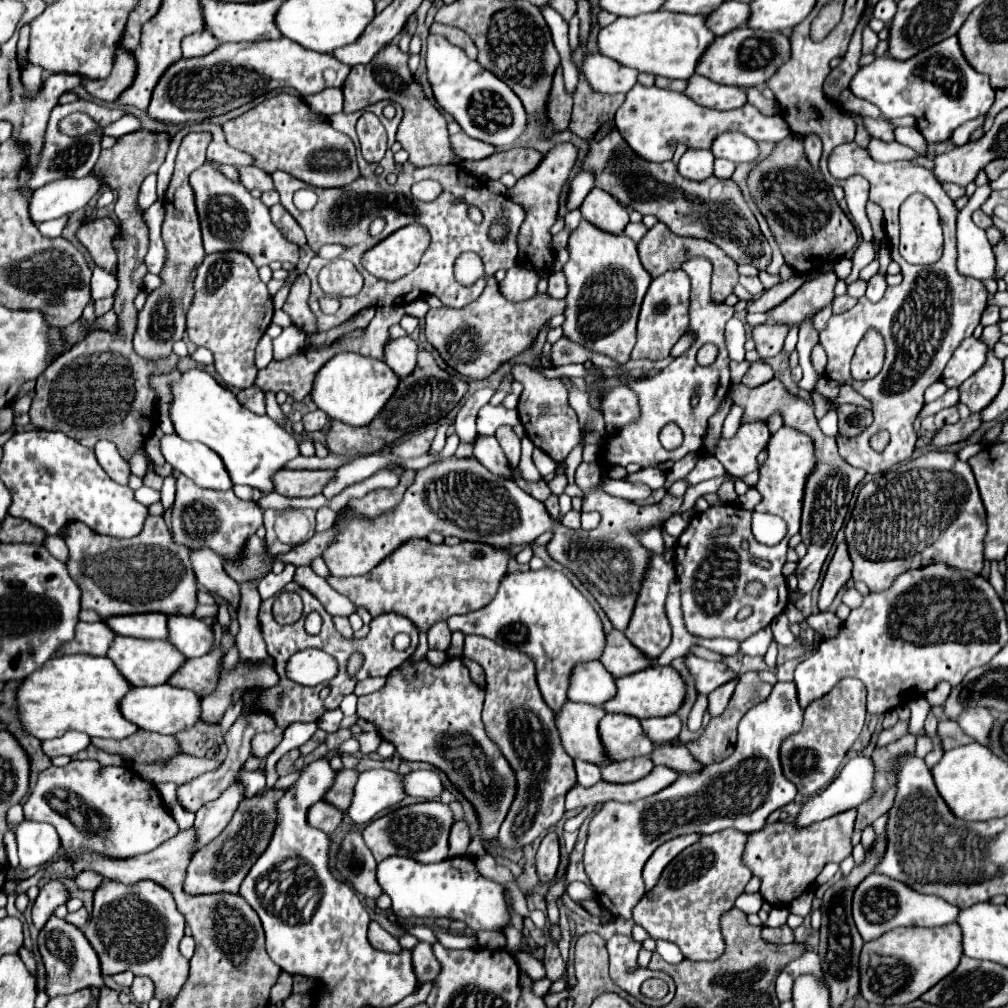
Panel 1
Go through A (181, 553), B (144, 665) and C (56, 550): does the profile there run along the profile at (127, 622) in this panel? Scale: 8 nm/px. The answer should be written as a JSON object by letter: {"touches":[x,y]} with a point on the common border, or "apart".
{"A":{"touches":[135,613]},"B":{"touches":[141,638]},"C":"apart"}

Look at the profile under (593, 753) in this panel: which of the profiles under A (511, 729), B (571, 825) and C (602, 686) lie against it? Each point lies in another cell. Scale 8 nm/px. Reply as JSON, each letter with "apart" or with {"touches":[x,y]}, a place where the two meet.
{"A":{"touches":[559,739]},"B":"apart","C":{"touches":[585,703]}}

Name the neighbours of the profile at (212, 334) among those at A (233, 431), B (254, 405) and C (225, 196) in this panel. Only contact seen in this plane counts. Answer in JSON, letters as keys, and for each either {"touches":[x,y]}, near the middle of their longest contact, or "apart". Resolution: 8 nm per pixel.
{"A":{"touches":[229,387]},"B":{"touches":[244,387]},"C":{"touches":[239,251]}}

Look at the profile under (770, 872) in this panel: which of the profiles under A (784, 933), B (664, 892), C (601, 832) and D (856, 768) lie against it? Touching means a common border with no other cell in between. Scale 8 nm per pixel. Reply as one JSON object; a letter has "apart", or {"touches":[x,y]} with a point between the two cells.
{"A":"apart","B":{"touches":[742,857]},"C":{"touches":[758,829]},"D":{"touches":[822,819]}}

